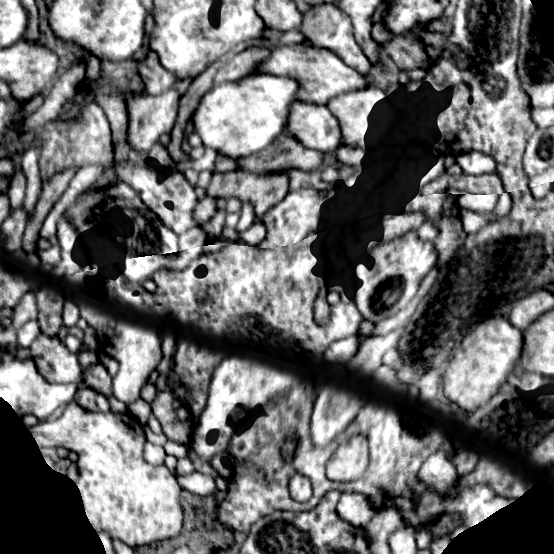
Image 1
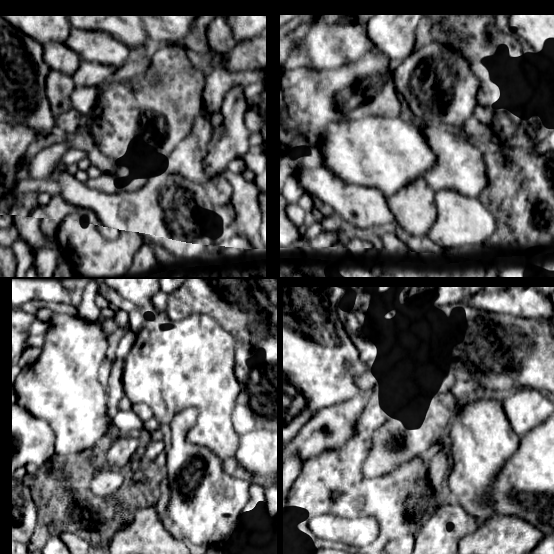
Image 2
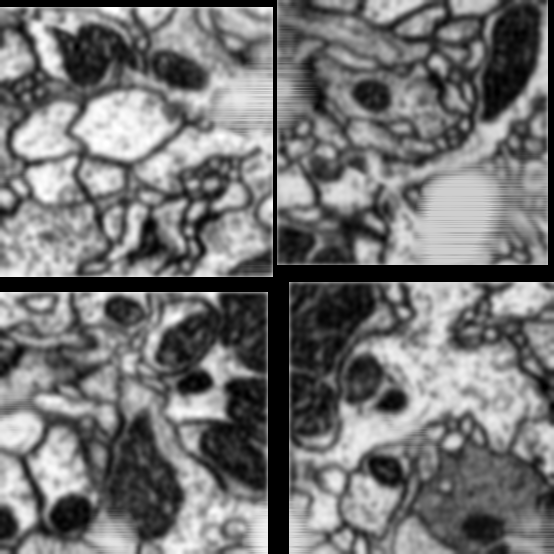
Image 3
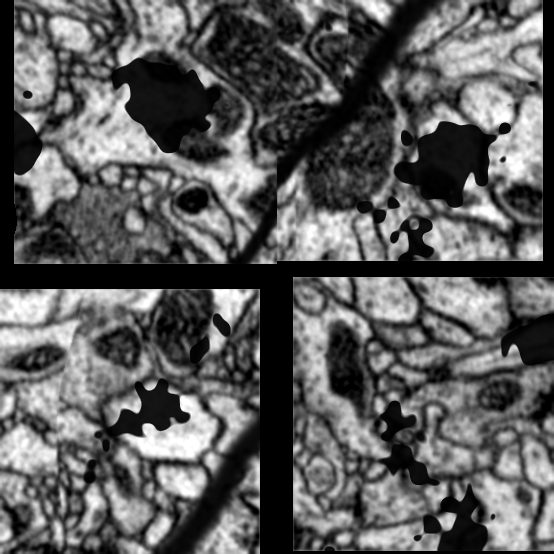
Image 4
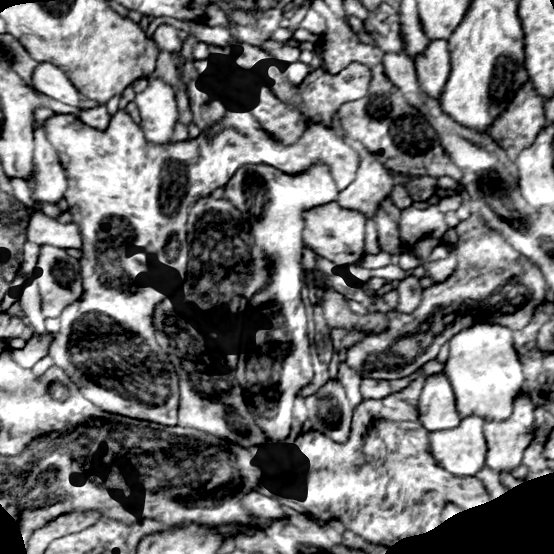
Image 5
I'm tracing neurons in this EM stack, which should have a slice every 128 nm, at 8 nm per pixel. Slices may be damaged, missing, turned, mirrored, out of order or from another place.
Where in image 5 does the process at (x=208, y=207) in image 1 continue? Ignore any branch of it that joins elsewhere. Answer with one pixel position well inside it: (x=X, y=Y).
(x=373, y=183)

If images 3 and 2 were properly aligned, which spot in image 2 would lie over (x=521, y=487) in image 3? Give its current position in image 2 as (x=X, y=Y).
(x=59, y=477)

